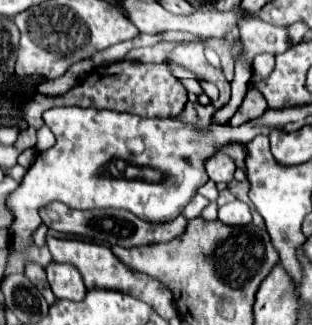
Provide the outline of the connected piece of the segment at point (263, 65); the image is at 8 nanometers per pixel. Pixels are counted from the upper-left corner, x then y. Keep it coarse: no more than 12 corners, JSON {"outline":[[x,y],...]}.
{"outline":[[259,54],[253,60],[255,74],[263,78],[273,70],[275,56]]}

